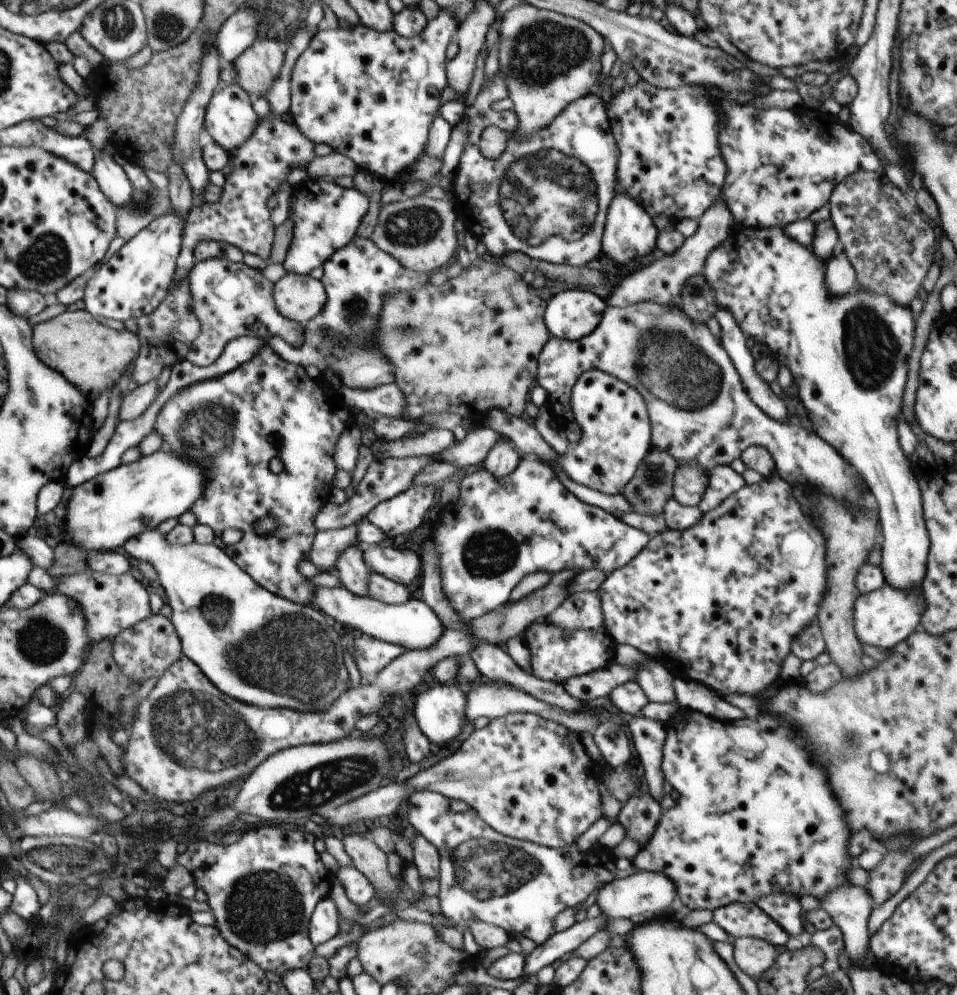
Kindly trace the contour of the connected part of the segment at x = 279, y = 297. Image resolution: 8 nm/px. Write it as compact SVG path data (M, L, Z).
M285 274L272 288L277 313L308 326L326 305L326 292L321 280L310 275Z

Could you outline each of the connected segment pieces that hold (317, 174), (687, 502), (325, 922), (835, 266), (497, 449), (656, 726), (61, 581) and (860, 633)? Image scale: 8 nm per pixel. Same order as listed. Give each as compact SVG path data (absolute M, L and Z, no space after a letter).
M335 151L328 156L314 158L307 168L310 182L323 179L325 176L330 176L330 178L354 177L358 171L356 164L350 158Z
M696 464L678 466L674 474L673 498L686 507L697 507L708 487L709 476Z
M330 897L316 906L309 923L309 938L315 947L340 933L338 916L336 904Z
M840 252L825 263L824 282L826 290L832 296L846 296L858 290L856 272L852 268L846 254Z
M503 438L496 442L480 466L484 467L486 472L490 472L494 480L500 480L514 472L521 458L522 456L510 446L509 440Z
M635 715L625 728L638 754L638 763L644 767L643 779L648 786L648 793L656 802L660 802L660 798L664 796L663 786L666 781L661 768L666 723Z
M92 571L58 577L53 592L74 598L83 608L84 615L87 616L87 632L91 644L117 638L124 630L132 629L132 626L139 625L150 614L154 614L150 610L151 600L148 600L146 588L140 586L140 582L134 580L130 572L122 575L108 575Z
M886 584L869 594L858 595L854 606L854 631L861 645L889 650L921 628L922 614L926 608L922 586L900 590Z

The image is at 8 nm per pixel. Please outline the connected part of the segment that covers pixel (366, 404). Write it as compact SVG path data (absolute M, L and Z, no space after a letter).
M395 383L376 386L371 390L361 390L339 385L340 397L350 409L356 409L365 414L387 416L402 419L404 408L404 394Z

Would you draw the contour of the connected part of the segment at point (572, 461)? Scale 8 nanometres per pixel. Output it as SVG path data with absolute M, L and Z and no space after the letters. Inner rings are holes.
M597 369L584 372L576 380L570 396L574 419L581 426L581 438L567 452L558 454L556 464L549 465L557 474L562 470L572 482L601 494L622 494L644 456L652 449L644 398L626 382Z

